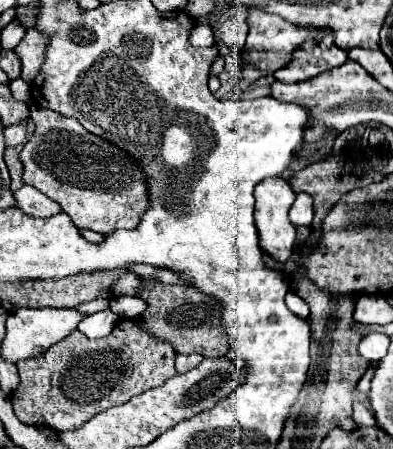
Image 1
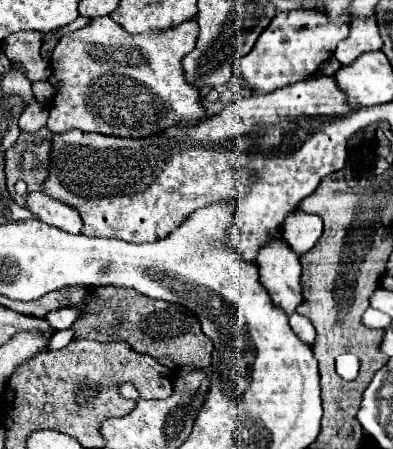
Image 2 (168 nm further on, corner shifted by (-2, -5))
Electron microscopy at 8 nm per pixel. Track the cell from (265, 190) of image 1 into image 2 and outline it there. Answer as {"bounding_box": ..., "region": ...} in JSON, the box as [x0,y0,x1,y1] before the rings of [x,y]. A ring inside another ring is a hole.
{"bounding_box":[257,237,303,315],"region":[[[281,237],[267,241],[257,253],[257,265],[261,283],[271,295],[271,299],[283,307],[287,315],[295,311],[295,307],[303,301],[299,277],[301,263],[299,255],[291,249],[291,245]]]}

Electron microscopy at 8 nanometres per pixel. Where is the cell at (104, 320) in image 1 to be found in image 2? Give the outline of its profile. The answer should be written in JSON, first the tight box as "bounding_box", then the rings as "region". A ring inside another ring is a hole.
{"bounding_box":[49,329,75,349],"region":[[[73,329],[55,331],[55,339],[51,339],[51,347],[49,349],[63,349],[65,345],[69,345],[69,341],[73,339],[73,335],[75,335]]]}

